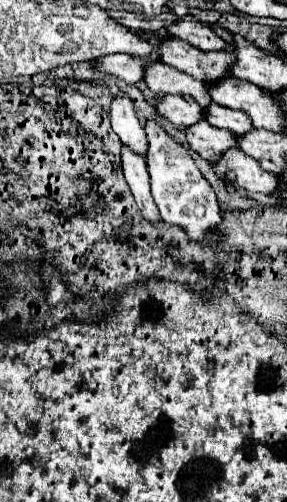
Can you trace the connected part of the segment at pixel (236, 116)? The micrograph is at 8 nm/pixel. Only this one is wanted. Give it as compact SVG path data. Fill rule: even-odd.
M211 103L203 111L205 111L205 119L209 121L209 125L219 127L219 129L227 129L227 131L233 131L235 135L243 135L243 133L247 133L247 131L253 129L249 117L243 111L221 107L217 103Z

